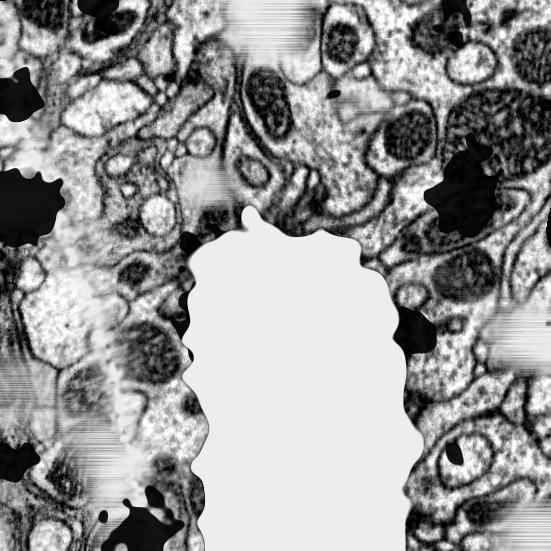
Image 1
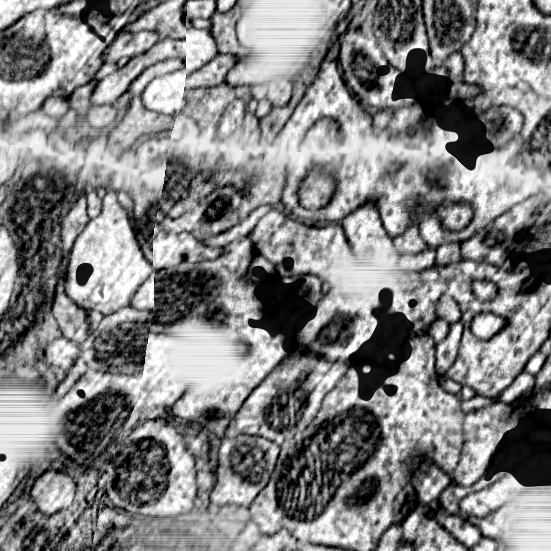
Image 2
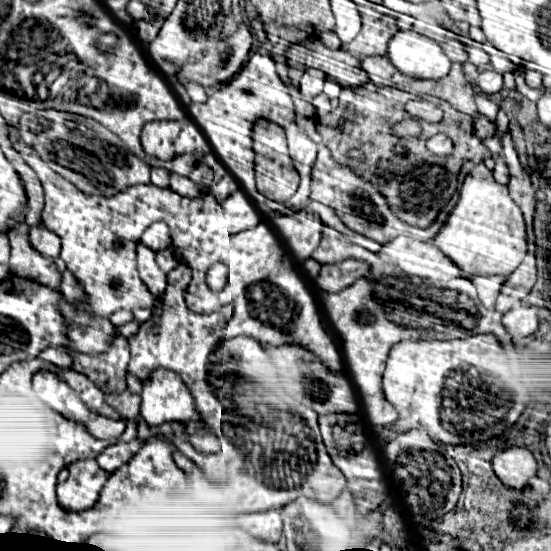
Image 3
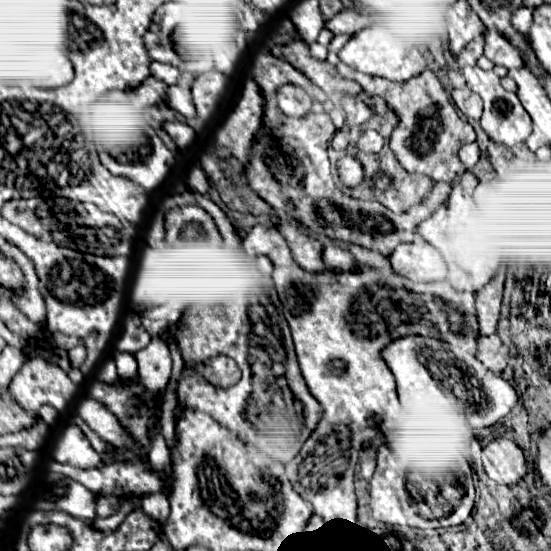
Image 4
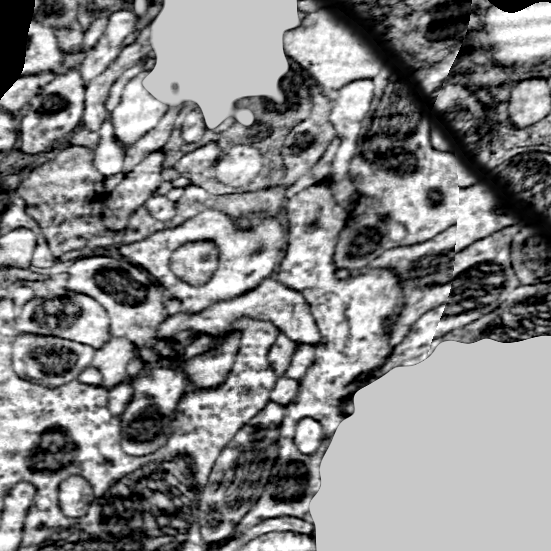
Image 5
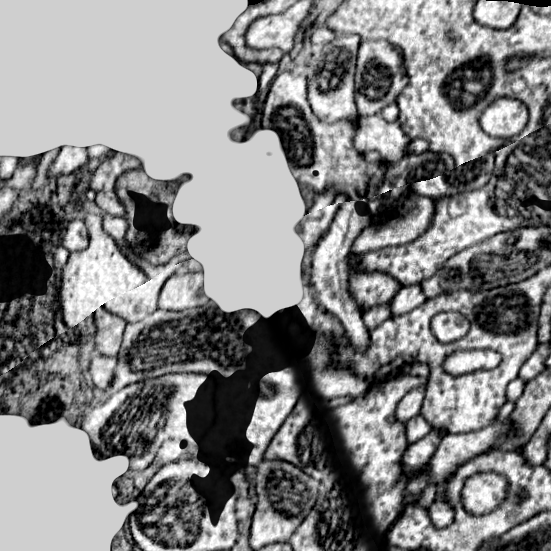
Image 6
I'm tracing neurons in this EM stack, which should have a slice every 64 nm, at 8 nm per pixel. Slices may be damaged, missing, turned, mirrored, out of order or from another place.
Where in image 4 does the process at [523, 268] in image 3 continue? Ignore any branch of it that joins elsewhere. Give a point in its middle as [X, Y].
[487, 301]

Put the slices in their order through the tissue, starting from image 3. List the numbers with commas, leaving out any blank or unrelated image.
3, 2, 5, 6, 1, 4

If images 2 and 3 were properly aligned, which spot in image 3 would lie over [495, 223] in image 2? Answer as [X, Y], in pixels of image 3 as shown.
[118, 145]

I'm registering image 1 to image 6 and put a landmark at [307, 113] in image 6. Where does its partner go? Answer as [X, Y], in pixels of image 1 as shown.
[279, 79]

